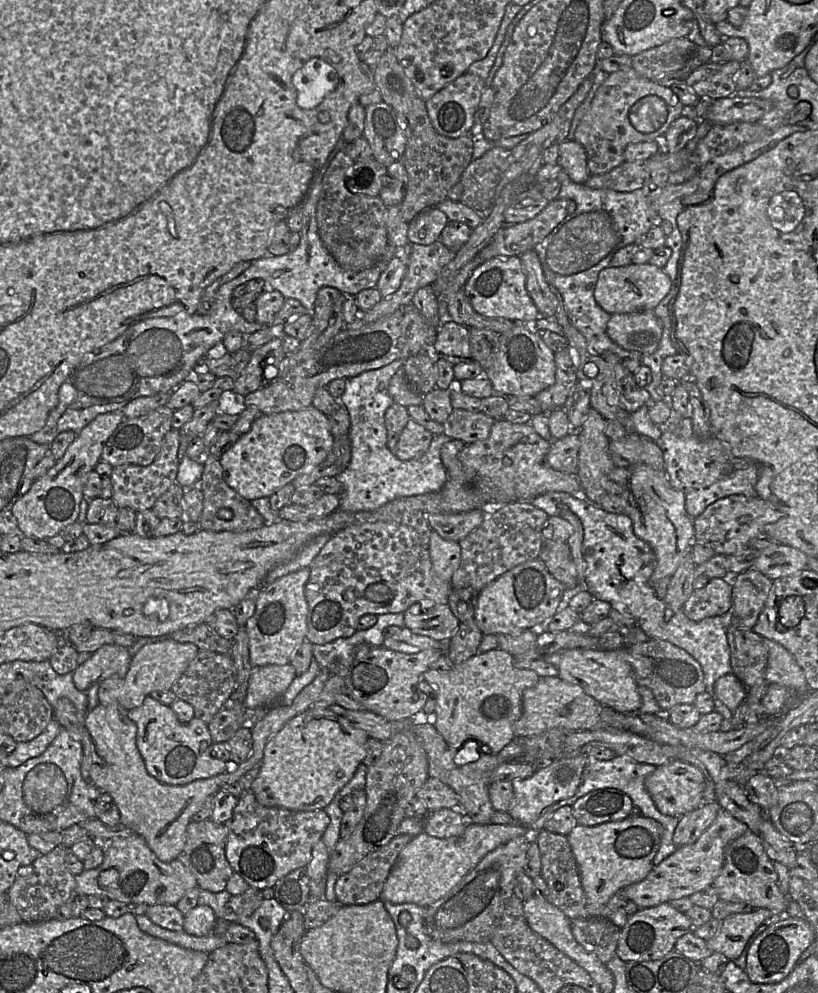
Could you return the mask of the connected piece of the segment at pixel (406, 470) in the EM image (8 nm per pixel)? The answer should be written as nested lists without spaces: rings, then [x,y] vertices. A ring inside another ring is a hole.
[[[397,359],[381,368],[345,379],[345,389],[339,401],[350,417],[348,435],[351,440],[351,460],[347,468],[335,476],[342,485],[338,508],[341,511],[374,511],[398,498],[437,492],[447,480],[447,471],[440,453],[443,444],[451,440],[445,433],[434,435],[427,451],[421,457],[411,460],[398,459],[387,447],[384,415],[394,403],[388,393],[388,386],[404,361]]]

